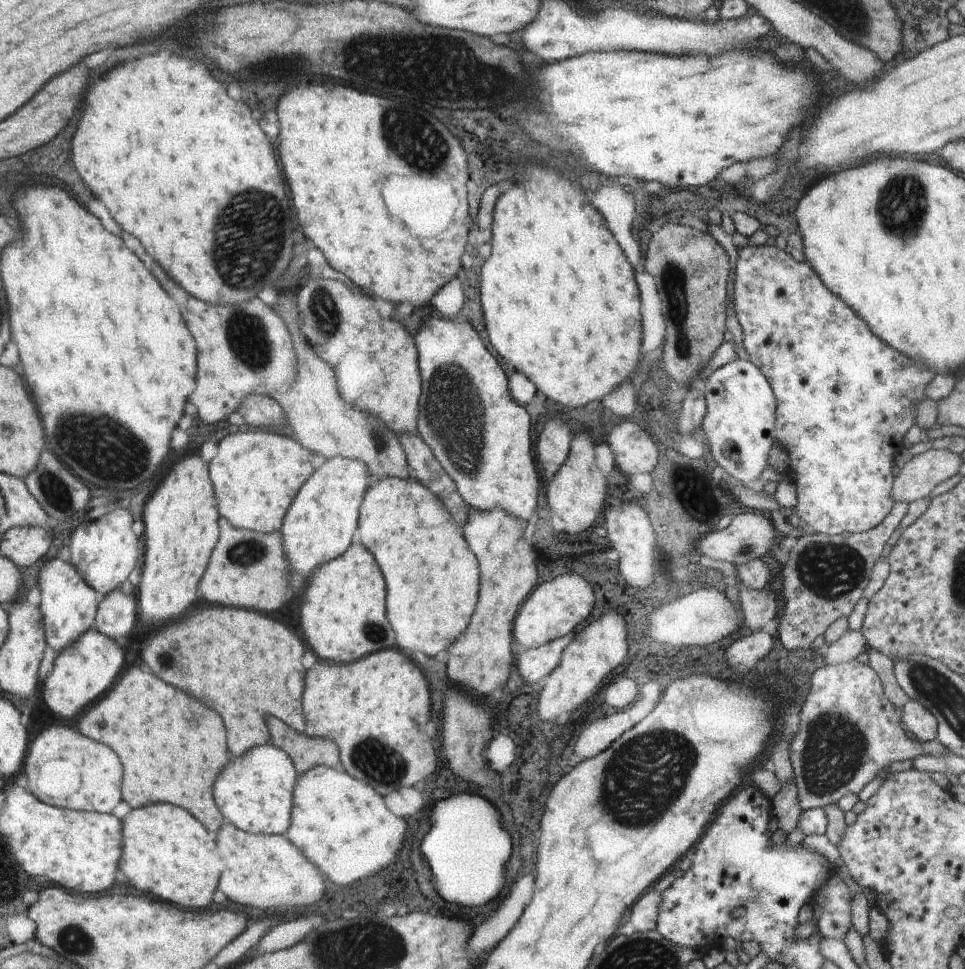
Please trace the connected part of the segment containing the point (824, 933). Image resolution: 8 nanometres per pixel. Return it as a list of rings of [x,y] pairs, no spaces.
[[[834,864],[829,866],[828,878],[819,886],[817,891],[813,892],[808,904],[814,910],[818,910],[816,914],[815,924],[817,926],[818,935],[823,939],[840,939],[845,938],[851,924],[851,906],[850,900],[852,893],[847,888],[843,878],[838,874],[838,870]]]

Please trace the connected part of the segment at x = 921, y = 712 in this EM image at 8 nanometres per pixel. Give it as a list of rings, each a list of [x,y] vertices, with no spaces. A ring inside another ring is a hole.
[[[909,699],[901,709],[901,721],[919,741],[930,743],[937,739],[936,718],[920,702]]]

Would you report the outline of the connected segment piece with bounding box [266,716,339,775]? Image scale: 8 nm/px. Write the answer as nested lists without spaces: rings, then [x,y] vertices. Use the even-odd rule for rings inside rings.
[[[266,716],[266,726],[272,734],[272,744],[290,756],[298,775],[313,766],[335,767],[338,764],[339,748],[331,738],[309,737],[274,716]]]

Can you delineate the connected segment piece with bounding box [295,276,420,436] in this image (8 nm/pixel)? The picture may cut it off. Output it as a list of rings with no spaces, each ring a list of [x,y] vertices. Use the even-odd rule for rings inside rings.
[[[322,276],[307,279],[300,294],[295,298],[298,298],[302,334],[312,344],[314,352],[334,369],[338,392],[344,396],[343,399],[349,405],[352,400],[358,400],[360,406],[354,404],[354,407],[362,409],[362,412],[370,412],[398,435],[418,433],[420,370],[418,370],[418,350],[414,346],[415,338],[410,336],[410,332],[402,324],[390,318],[382,318],[370,296],[360,296],[340,280],[338,282],[322,280]]]

